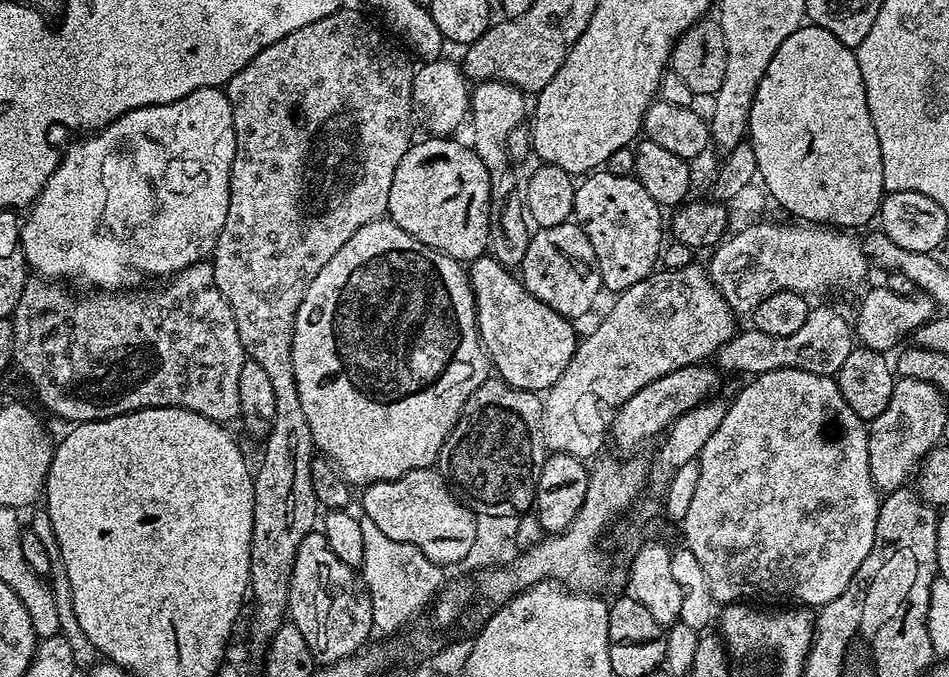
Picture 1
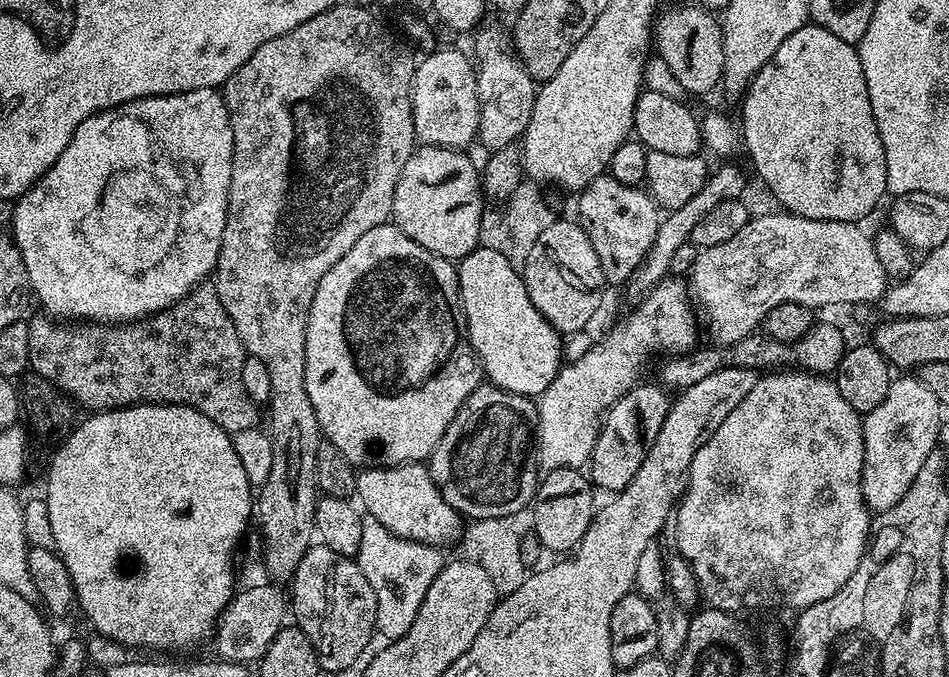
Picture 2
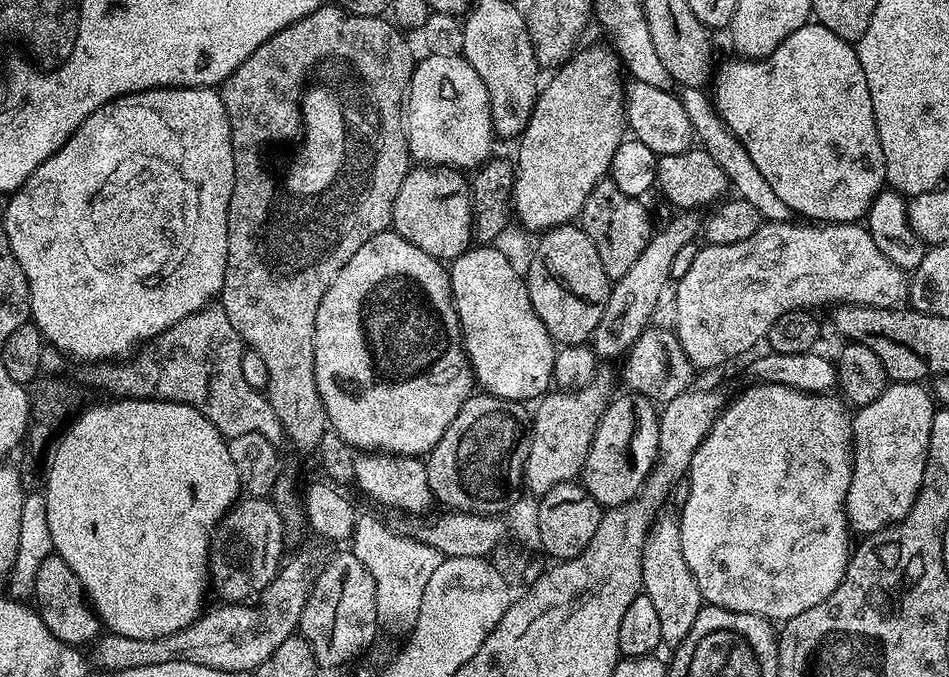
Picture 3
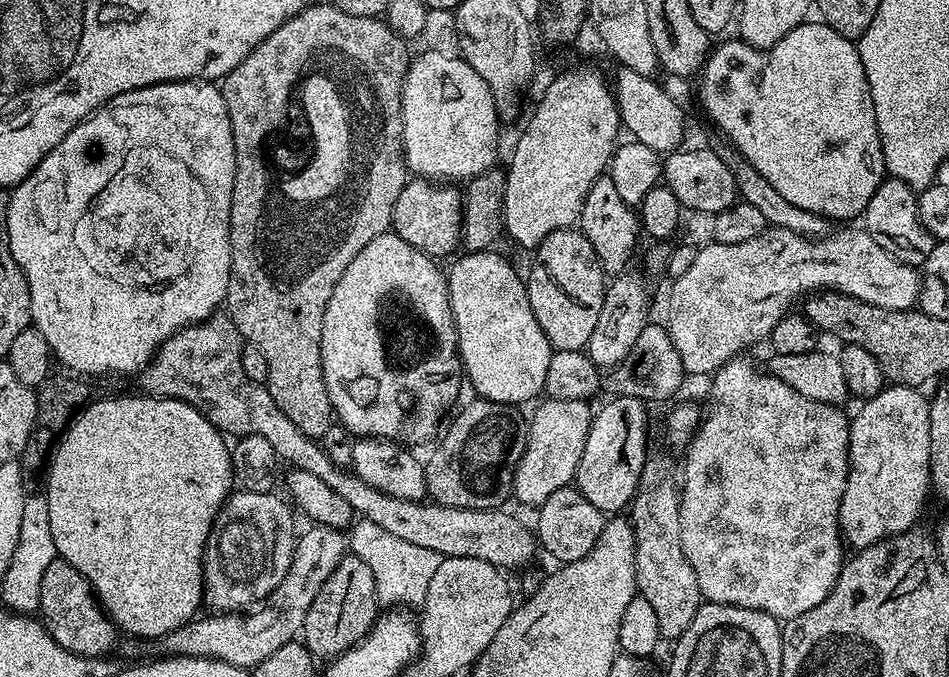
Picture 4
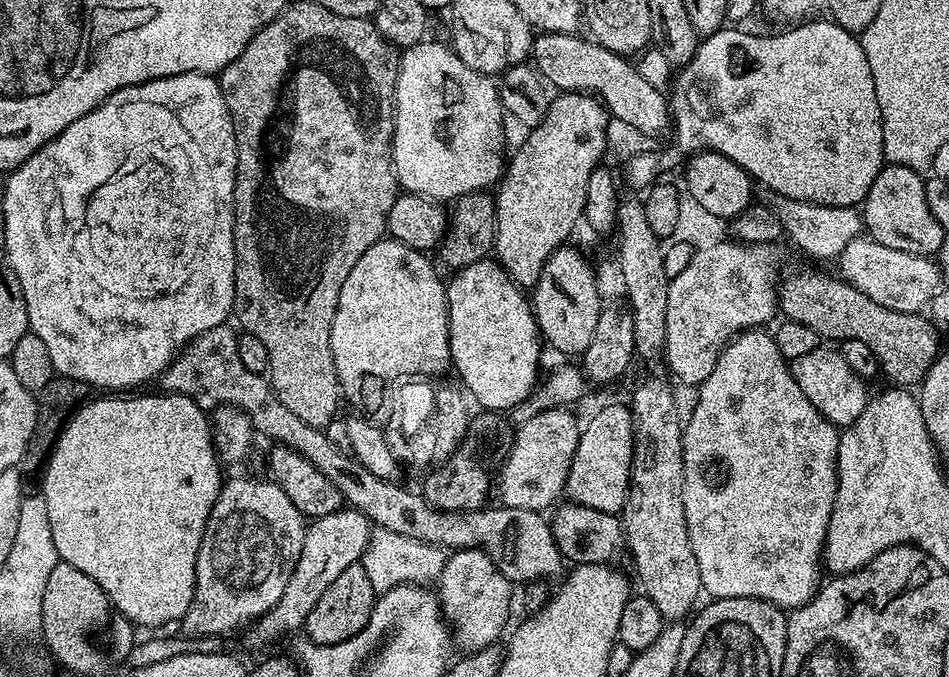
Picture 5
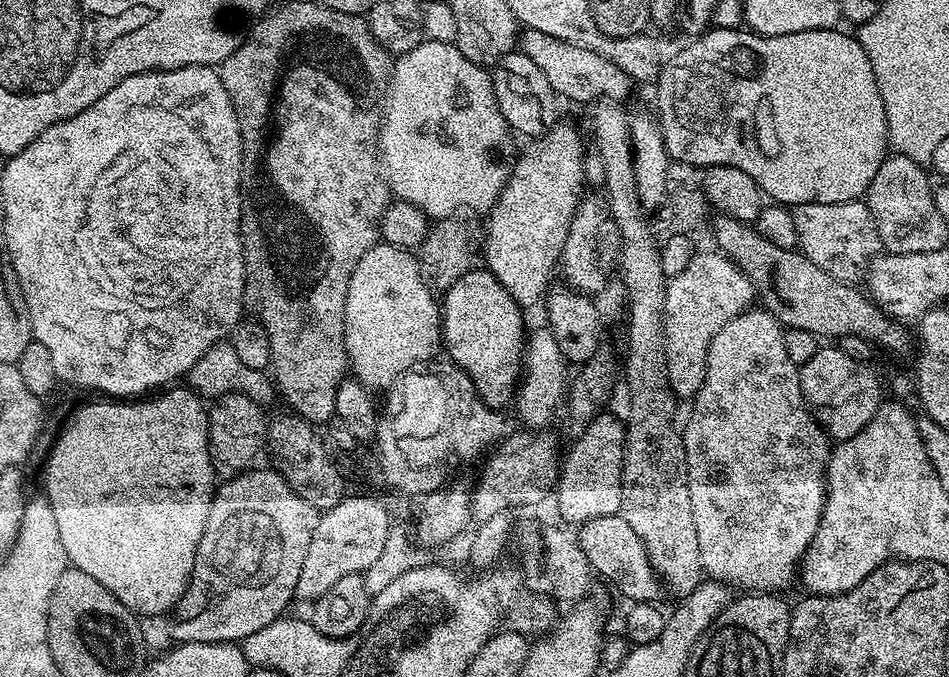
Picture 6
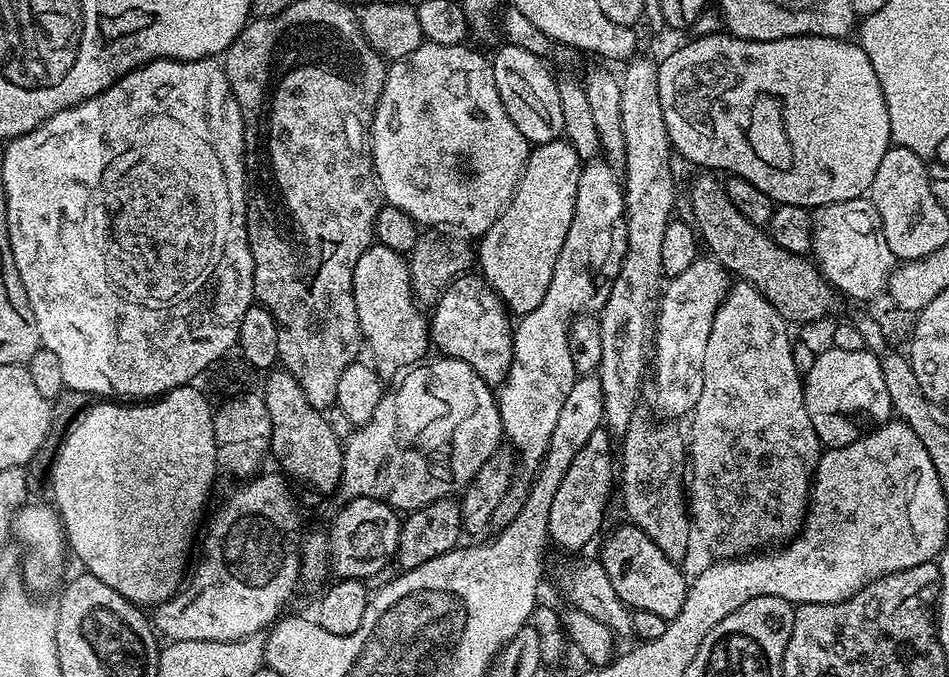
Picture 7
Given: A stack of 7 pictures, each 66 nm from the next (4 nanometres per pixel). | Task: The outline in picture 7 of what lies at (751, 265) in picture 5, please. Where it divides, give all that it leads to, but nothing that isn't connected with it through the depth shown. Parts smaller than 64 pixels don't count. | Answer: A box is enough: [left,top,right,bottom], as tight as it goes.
[650,258,730,417]

